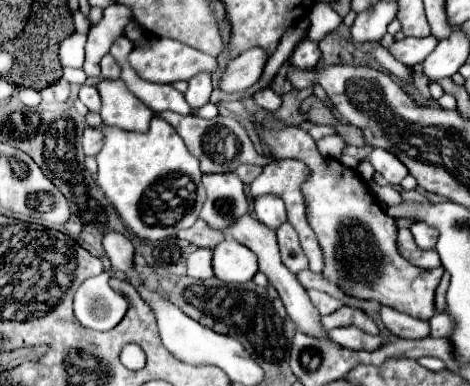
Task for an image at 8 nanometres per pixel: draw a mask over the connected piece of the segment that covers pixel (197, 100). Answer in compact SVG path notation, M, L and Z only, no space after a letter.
M205 72L201 76L195 76L189 80L189 88L187 88L187 102L193 110L205 106L209 102L213 88L211 88L211 76L207 76Z

